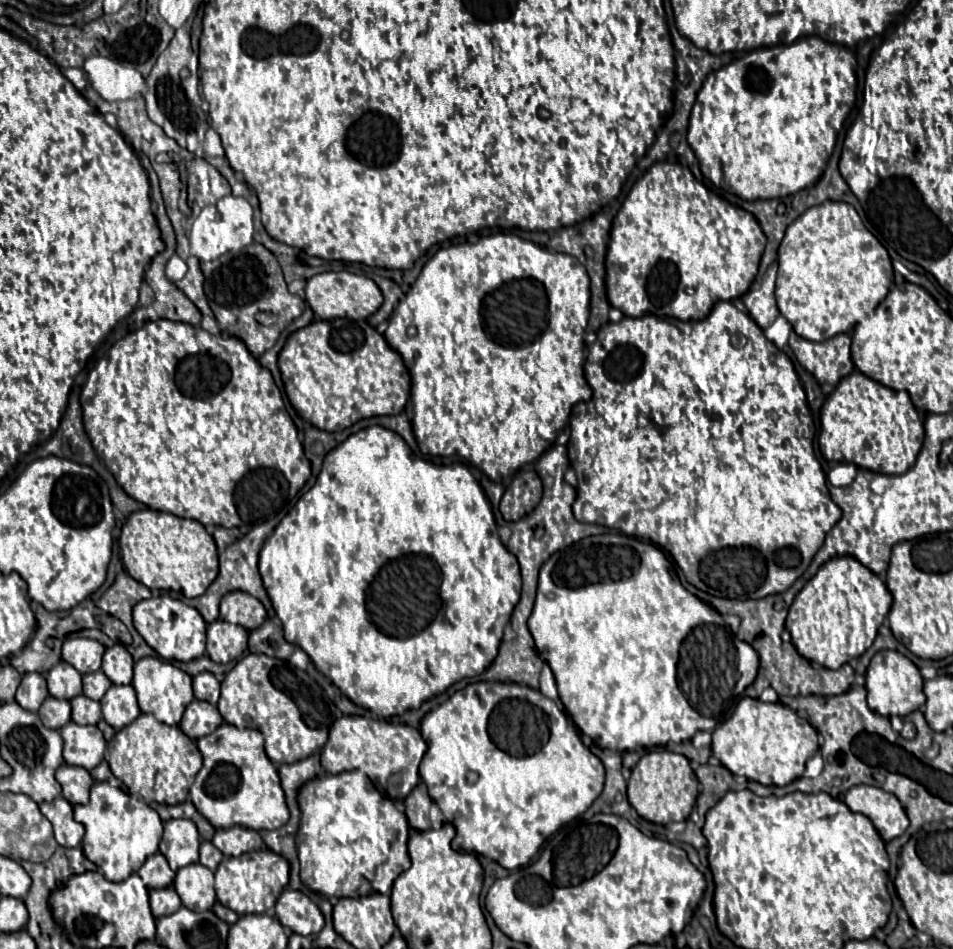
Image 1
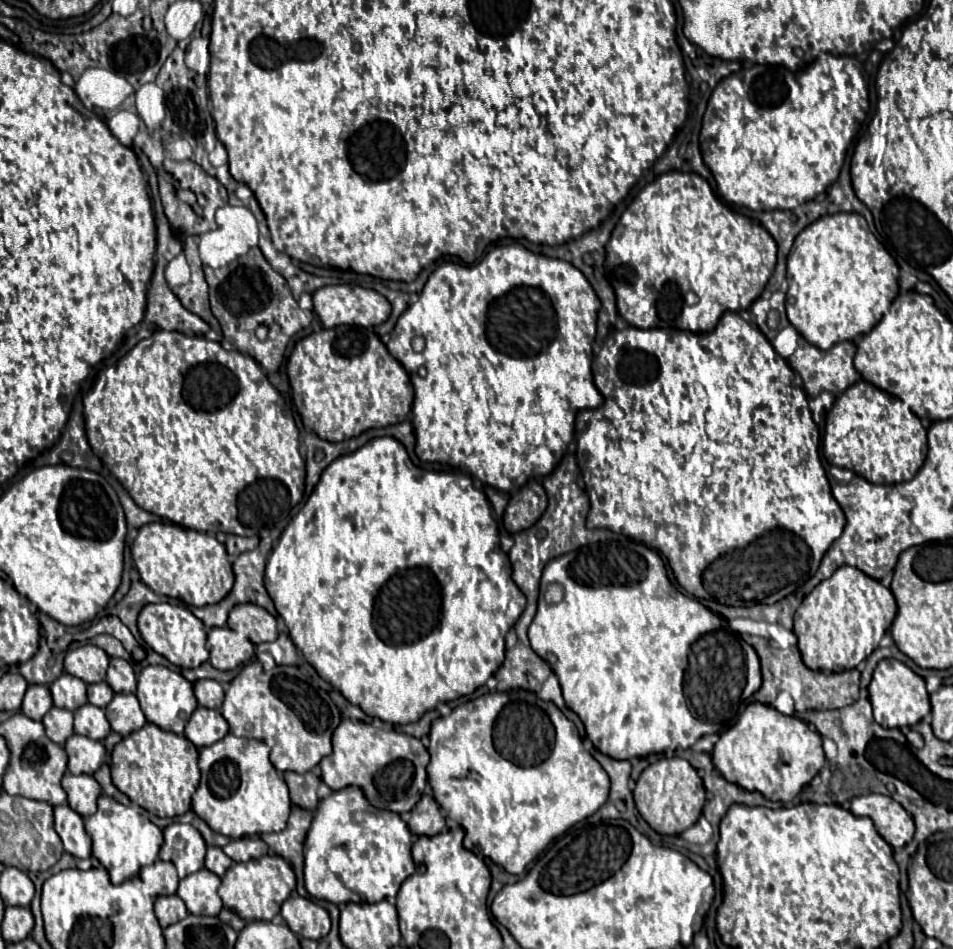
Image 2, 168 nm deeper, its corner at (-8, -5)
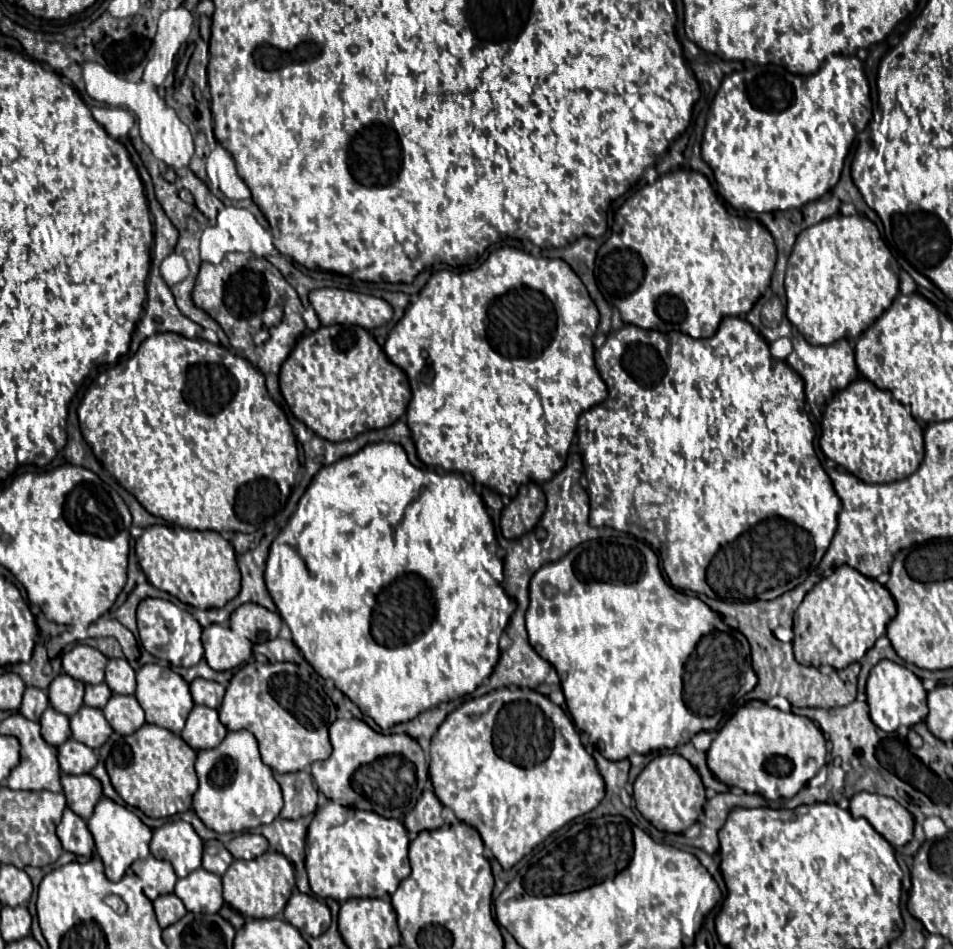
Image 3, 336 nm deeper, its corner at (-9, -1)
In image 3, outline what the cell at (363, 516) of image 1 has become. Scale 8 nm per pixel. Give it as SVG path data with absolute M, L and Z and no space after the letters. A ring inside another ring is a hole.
M391 441L369 443L361 451L319 469L299 499L289 523L271 545L265 565L265 583L303 657L323 679L333 679L335 687L343 691L365 715L373 717L381 729L411 721L419 713L437 707L443 701L473 693L481 681L491 675L499 659L499 637L517 607L515 599L511 599L503 589L503 561L497 557L495 529L481 495L477 495L459 473L439 475L435 471L413 467L403 447Z

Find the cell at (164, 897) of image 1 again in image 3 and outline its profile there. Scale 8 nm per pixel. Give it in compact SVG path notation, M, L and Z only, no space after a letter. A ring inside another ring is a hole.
M177 895L157 897L153 901L153 907L155 907L155 915L157 915L157 921L161 927L169 927L169 925L177 923L177 919L181 919L187 913L185 905L181 903L181 899Z

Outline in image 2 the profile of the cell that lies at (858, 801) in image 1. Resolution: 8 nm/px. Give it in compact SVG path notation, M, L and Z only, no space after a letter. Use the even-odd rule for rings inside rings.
M860 795L852 799L850 811L856 817L870 817L876 825L876 831L890 847L904 847L914 837L914 821L912 817L886 795Z

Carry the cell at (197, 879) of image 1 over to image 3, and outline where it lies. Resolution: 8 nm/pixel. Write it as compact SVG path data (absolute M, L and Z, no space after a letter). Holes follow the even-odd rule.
M199 867L175 885L175 895L193 913L217 913L223 907L221 877Z

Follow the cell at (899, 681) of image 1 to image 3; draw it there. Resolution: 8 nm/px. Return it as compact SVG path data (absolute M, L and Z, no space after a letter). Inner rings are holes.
M889 659L879 661L871 669L867 679L867 703L873 723L887 733L893 733L901 725L913 727L915 723L927 717L927 691L923 689L921 679L907 667L897 665Z

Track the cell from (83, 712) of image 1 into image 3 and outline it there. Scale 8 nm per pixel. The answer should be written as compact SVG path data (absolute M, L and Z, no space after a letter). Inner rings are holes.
M83 705L71 717L71 731L73 731L73 739L77 739L93 749L99 749L113 733L103 711L97 707L87 707L87 705Z

